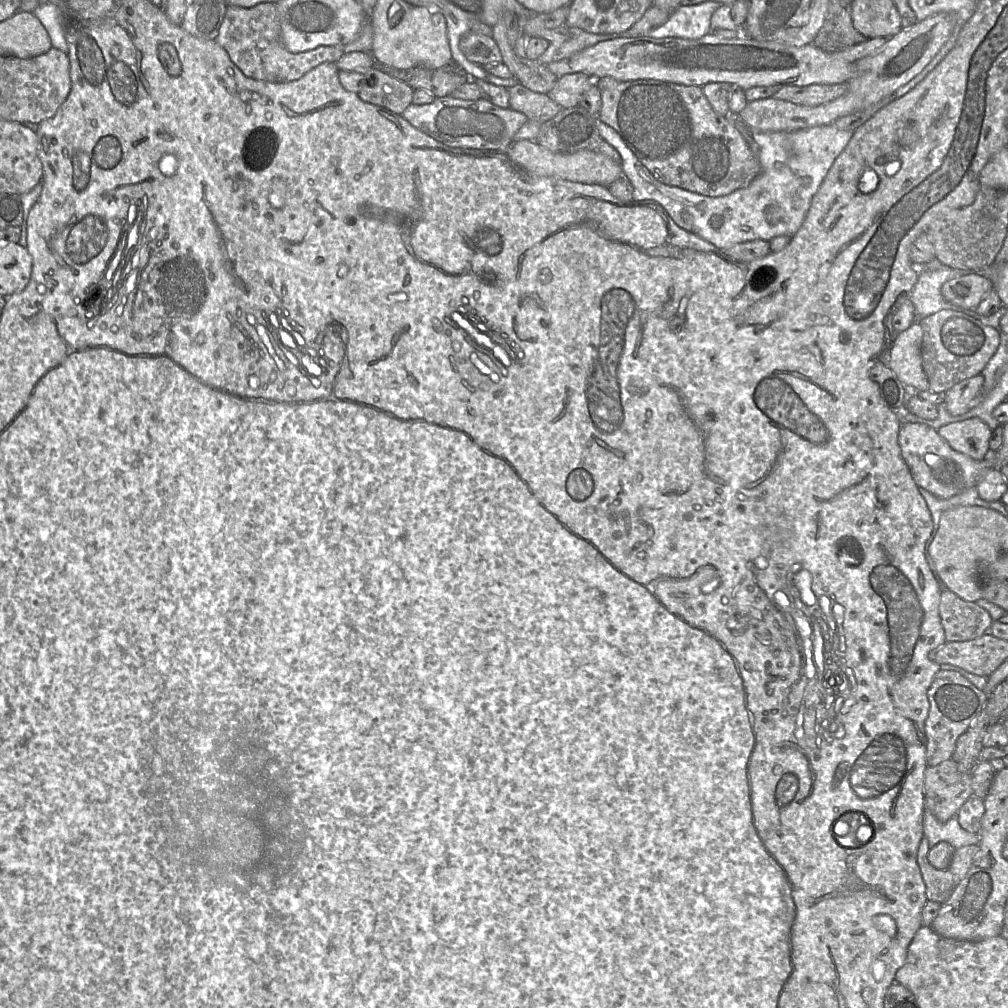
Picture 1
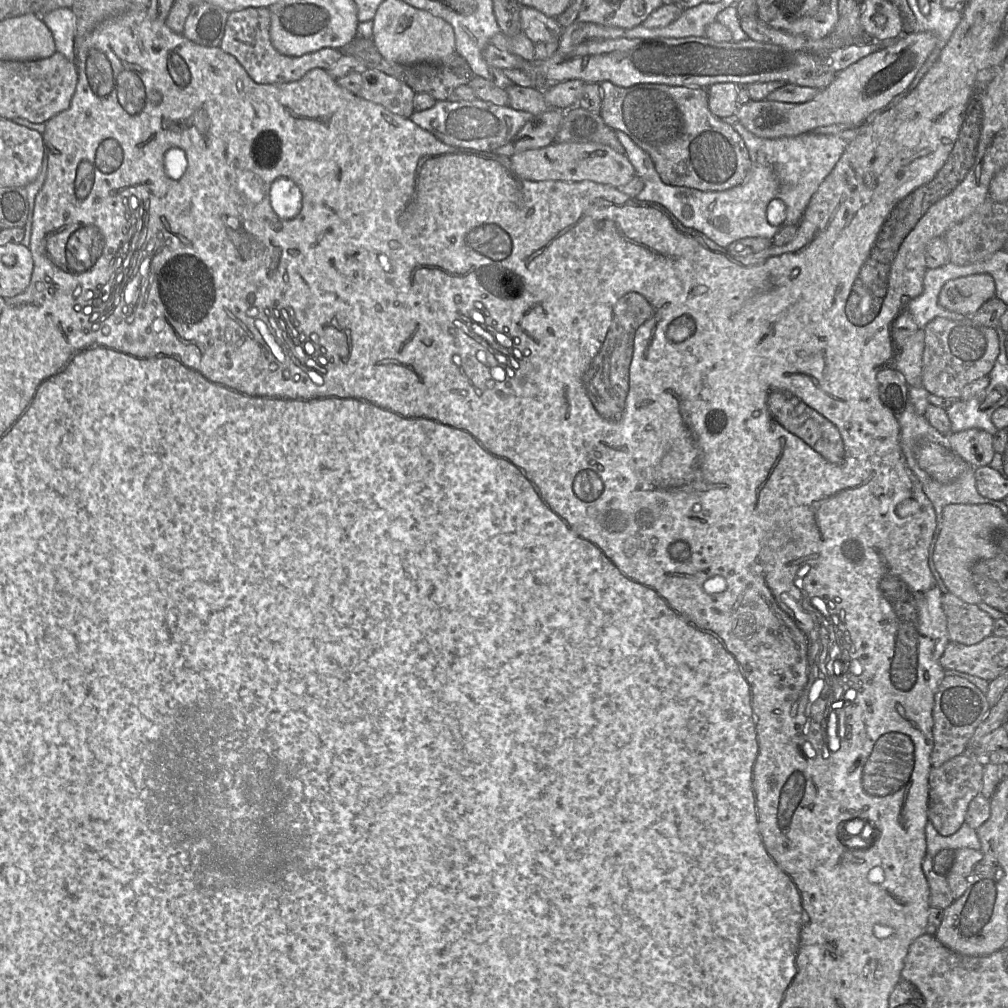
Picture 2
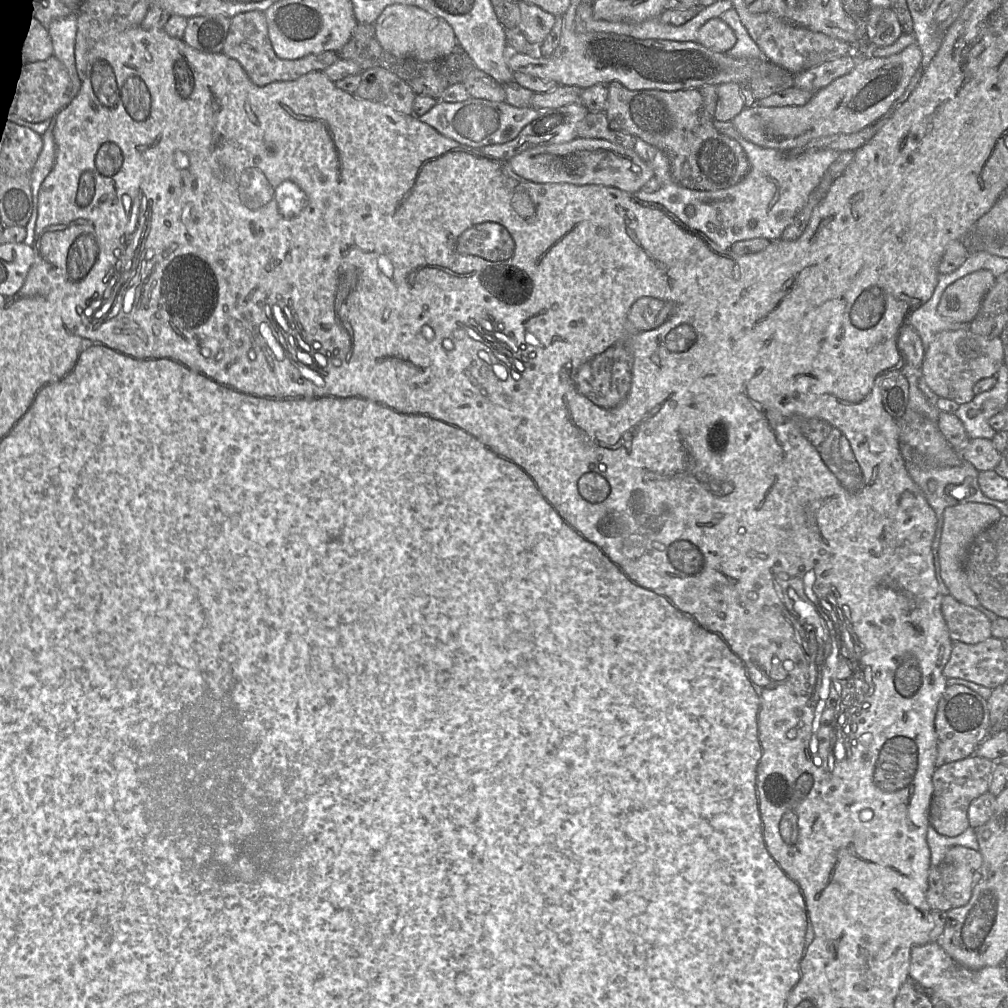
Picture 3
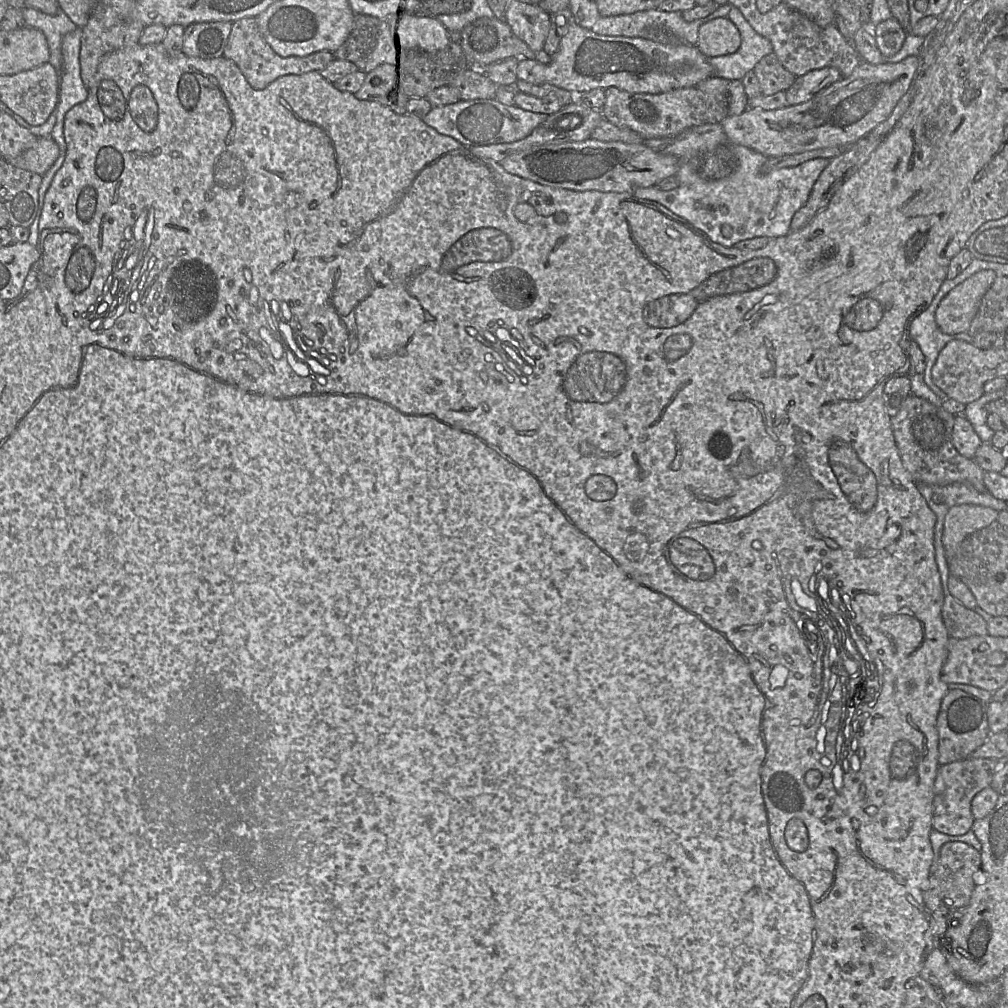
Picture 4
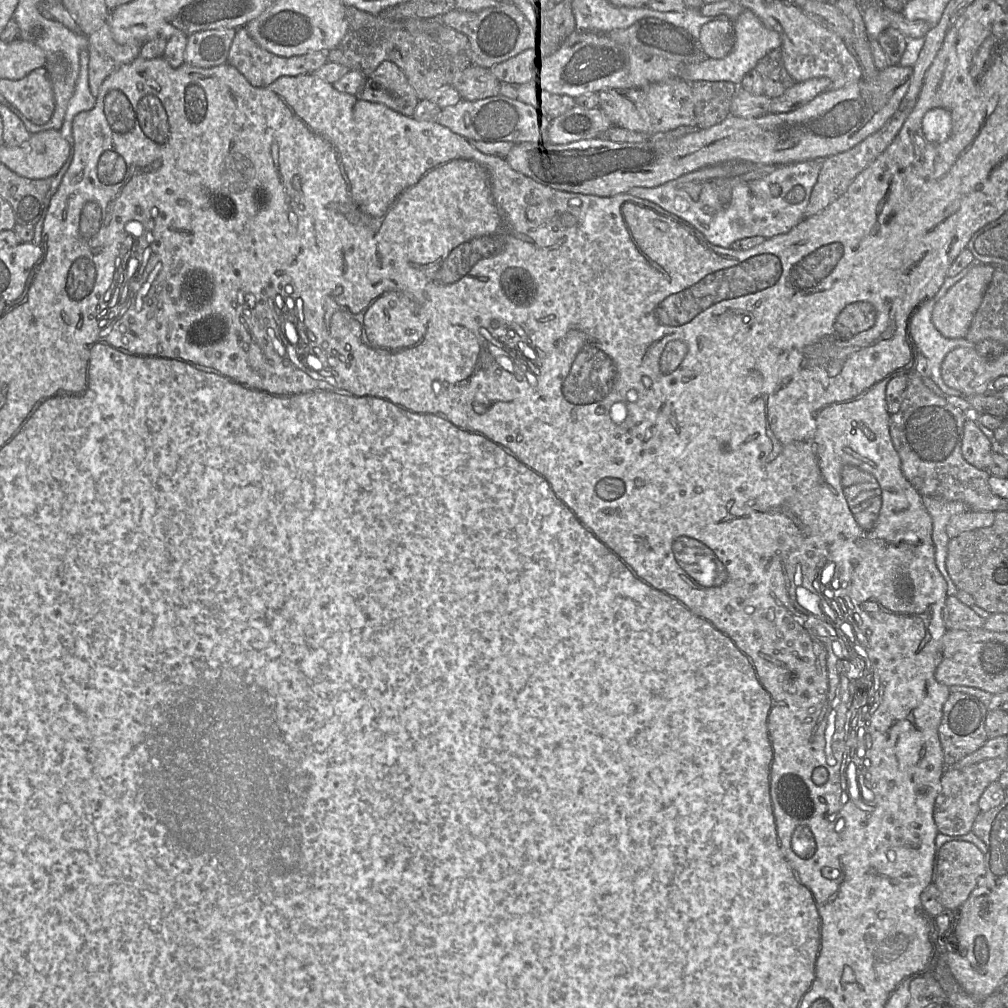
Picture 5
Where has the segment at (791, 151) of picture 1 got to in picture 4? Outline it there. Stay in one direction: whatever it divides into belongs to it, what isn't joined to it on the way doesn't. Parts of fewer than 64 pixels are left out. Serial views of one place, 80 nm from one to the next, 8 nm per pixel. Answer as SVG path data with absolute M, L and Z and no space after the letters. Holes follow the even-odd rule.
M703 123L674 137L645 139L642 144L655 152L678 158L680 167L674 175L678 187L669 191L656 186L638 188L633 192L634 196L660 203L695 230L724 247L732 247L742 240L755 237L776 239L789 234L794 214L805 205L814 183L830 160L818 157L797 166L761 174L760 169L768 157L737 145L733 146L737 166L729 176L715 181L701 178L697 171L697 157L725 143L727 136L721 123Z

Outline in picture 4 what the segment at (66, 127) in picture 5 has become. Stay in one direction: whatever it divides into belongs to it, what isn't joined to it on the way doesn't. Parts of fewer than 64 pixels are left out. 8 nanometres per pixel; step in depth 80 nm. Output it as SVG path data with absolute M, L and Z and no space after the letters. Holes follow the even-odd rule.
M81 29L66 34L62 39L62 66L59 80L59 101L56 107L56 123L50 137L57 143L59 152L66 153L64 139L64 117L75 105L82 103L88 96L88 91L80 76L80 39Z

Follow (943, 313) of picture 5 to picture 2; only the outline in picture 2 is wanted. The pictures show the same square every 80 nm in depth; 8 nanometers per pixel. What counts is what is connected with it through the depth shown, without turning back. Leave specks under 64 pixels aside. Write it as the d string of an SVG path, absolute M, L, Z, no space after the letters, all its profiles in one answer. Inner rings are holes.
M973 274L947 281L939 293L939 305L971 316L995 296L995 282L989 274Z

